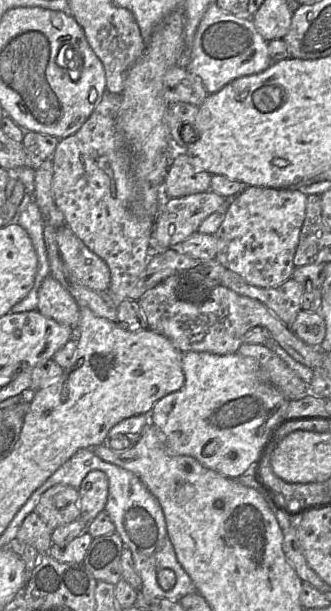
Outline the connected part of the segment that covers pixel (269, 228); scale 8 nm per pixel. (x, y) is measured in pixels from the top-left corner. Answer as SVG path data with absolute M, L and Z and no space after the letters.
M249 186L244 187L243 190L234 198L229 199L229 202L224 209L224 220L221 223L220 227L214 234L217 241L217 253L215 259L222 264L224 267L230 269L235 272L239 276L241 276L244 280L246 280L249 284L254 286L262 287L262 288L271 288L280 285L286 280L290 279L295 268L293 264L293 258L296 251L296 247L298 245L300 231L305 219L305 210L306 210L306 201L307 196L298 188L267 188L267 187L256 187Z

